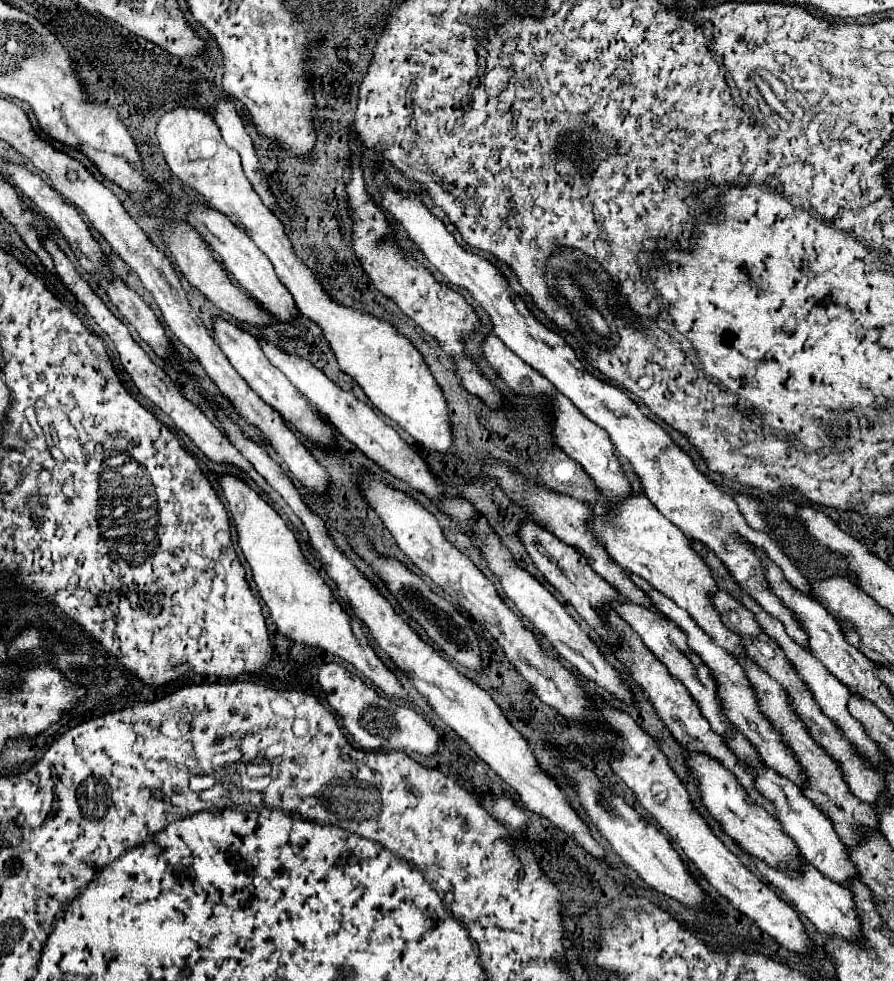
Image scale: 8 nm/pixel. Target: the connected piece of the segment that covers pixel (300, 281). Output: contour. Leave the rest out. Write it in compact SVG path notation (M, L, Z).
M176 107L160 117L156 137L172 175L198 191L214 209L224 213L270 259L278 279L292 293L298 309L322 327L342 371L356 379L378 411L406 429L420 445L438 453L452 453L448 407L422 355L390 323L344 307L328 297L310 269L294 255L282 221L262 203L260 195L248 183L240 155L222 141L212 115L192 107Z

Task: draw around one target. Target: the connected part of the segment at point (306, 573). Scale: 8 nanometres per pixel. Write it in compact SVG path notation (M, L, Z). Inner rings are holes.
M218 473L216 483L220 485L230 515L236 523L238 545L242 549L244 559L252 567L252 575L258 587L262 601L268 605L270 615L278 627L278 631L294 639L302 645L316 647L328 651L348 663L352 663L360 673L364 673L378 689L382 689L388 697L406 699L408 693L400 685L400 681L390 673L390 669L380 661L374 649L368 645L368 639L362 629L352 633L350 617L334 599L330 587L318 575L318 571L306 561L300 551L300 545L294 533L288 529L284 519L274 511L270 503L266 503L244 479L234 477L230 473Z

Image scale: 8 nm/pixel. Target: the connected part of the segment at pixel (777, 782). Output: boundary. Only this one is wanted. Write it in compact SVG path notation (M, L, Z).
M732 725L732 729L726 731L724 743L728 745L728 749L732 749L732 753L738 757L740 765L744 765L744 769L752 775L754 779L754 787L756 791L774 807L774 819L782 825L782 831L788 833L788 837L796 843L796 847L800 849L800 853L806 857L808 863L812 863L818 871L822 871L824 875L828 875L830 879L846 885L848 877L856 877L856 867L854 863L848 861L846 855L846 847L840 841L840 837L836 835L836 831L832 829L832 823L828 821L828 817L824 813L820 813L820 809L816 809L804 795L802 791L796 787L796 783L792 783L788 777L772 771L772 767L768 767L756 747L746 739L746 735L742 735L742 731L738 727Z

